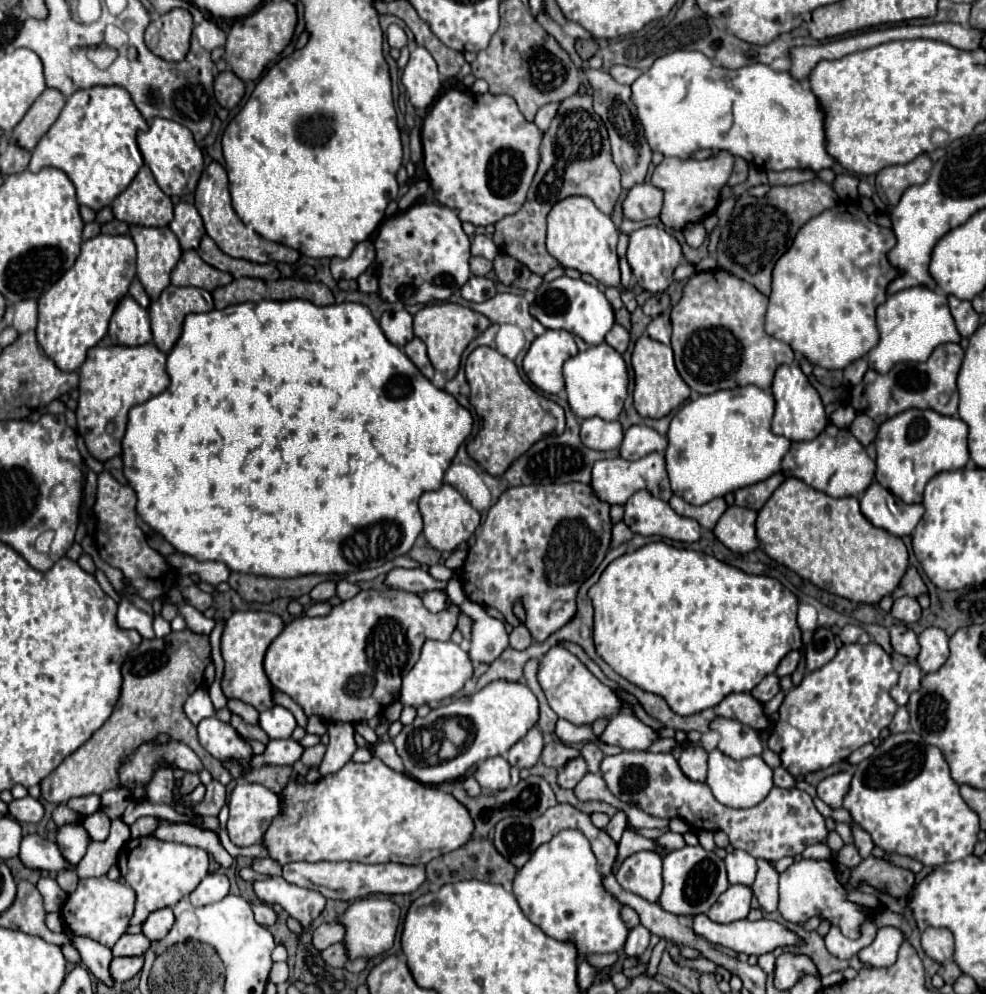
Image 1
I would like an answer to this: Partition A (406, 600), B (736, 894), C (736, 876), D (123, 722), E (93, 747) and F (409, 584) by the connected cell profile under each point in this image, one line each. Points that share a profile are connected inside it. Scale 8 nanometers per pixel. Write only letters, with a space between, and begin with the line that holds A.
A
B
C
D E
F

